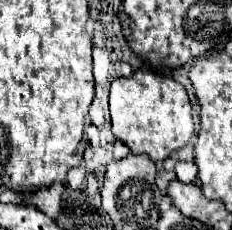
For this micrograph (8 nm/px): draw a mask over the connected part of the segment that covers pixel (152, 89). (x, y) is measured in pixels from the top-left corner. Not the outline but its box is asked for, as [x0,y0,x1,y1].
[110,68,194,162]

